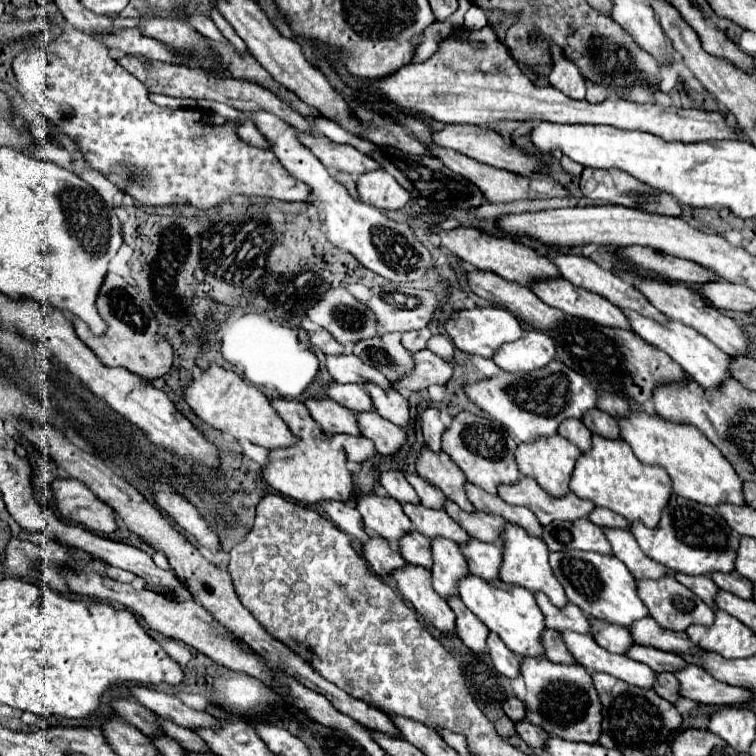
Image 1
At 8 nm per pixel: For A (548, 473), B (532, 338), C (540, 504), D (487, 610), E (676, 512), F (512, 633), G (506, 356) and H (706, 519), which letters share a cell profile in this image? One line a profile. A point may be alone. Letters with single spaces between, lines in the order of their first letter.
A
B G
C
D F
E H

